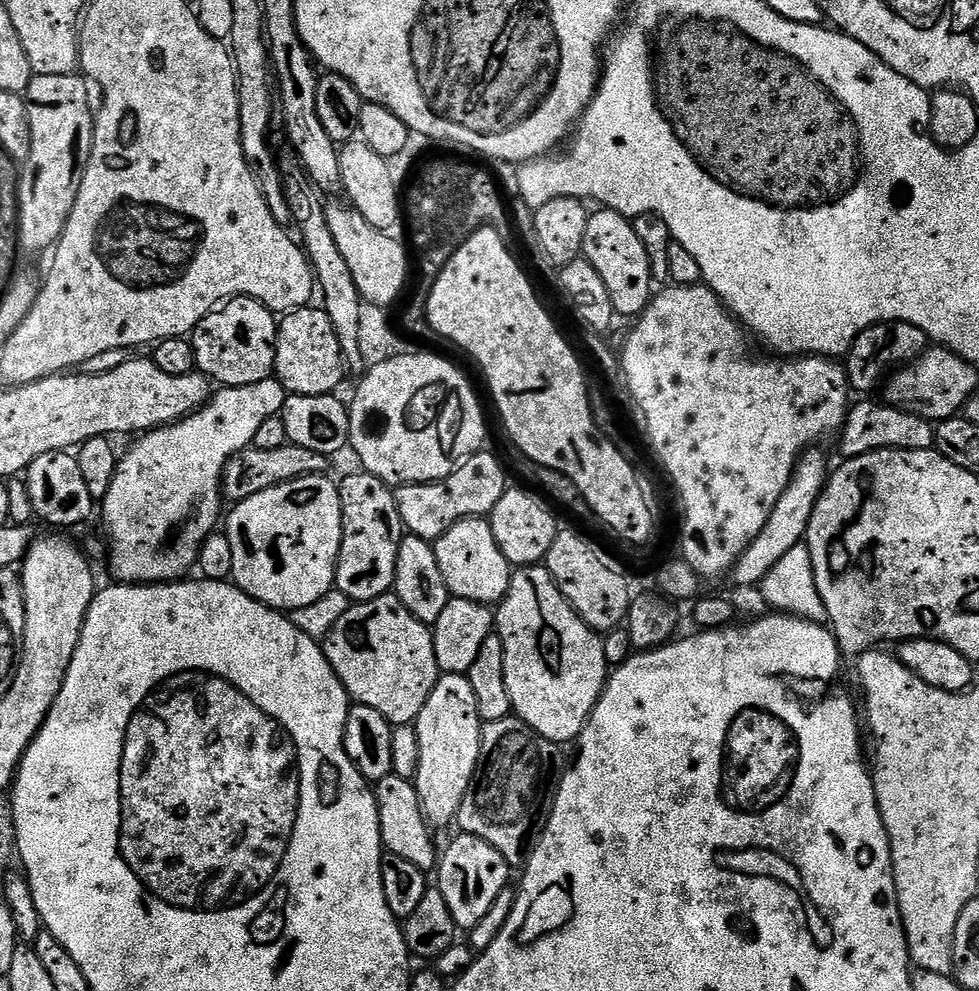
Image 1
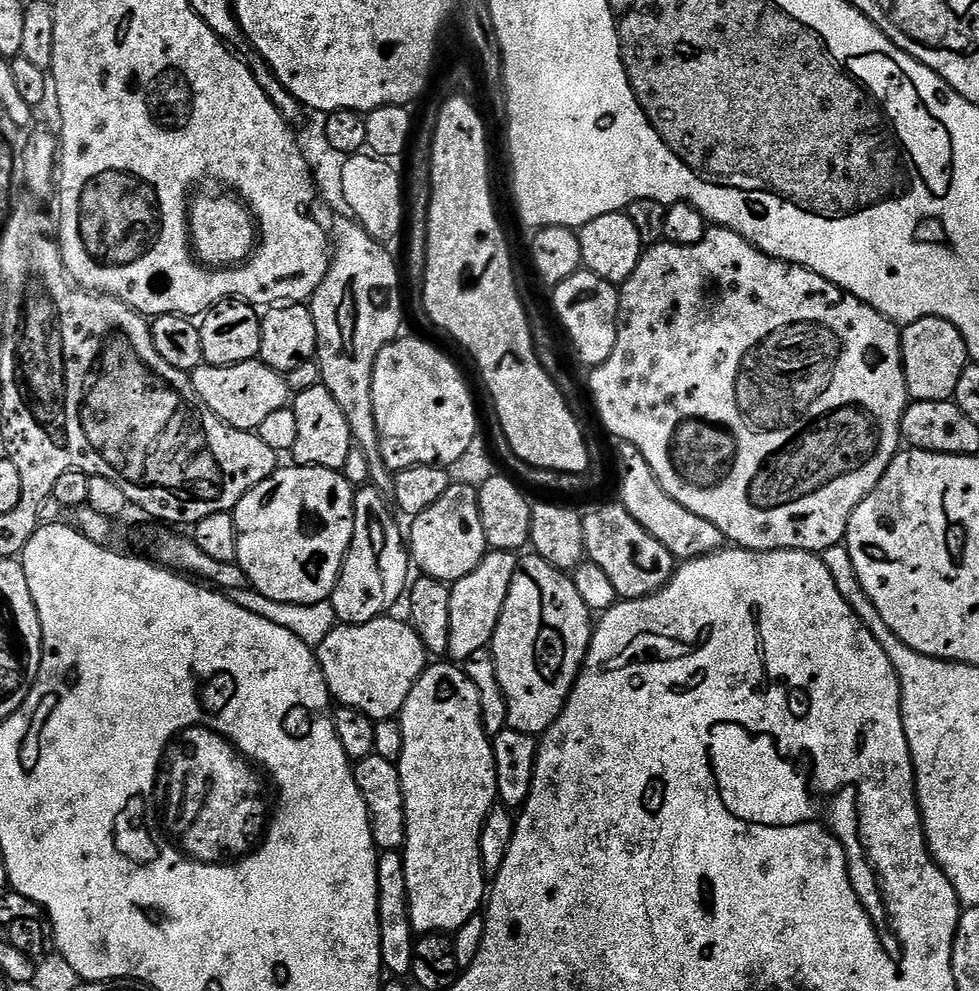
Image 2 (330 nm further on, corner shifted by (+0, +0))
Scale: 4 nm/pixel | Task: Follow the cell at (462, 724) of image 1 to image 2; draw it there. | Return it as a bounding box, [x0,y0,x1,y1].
[398,662,498,934]

